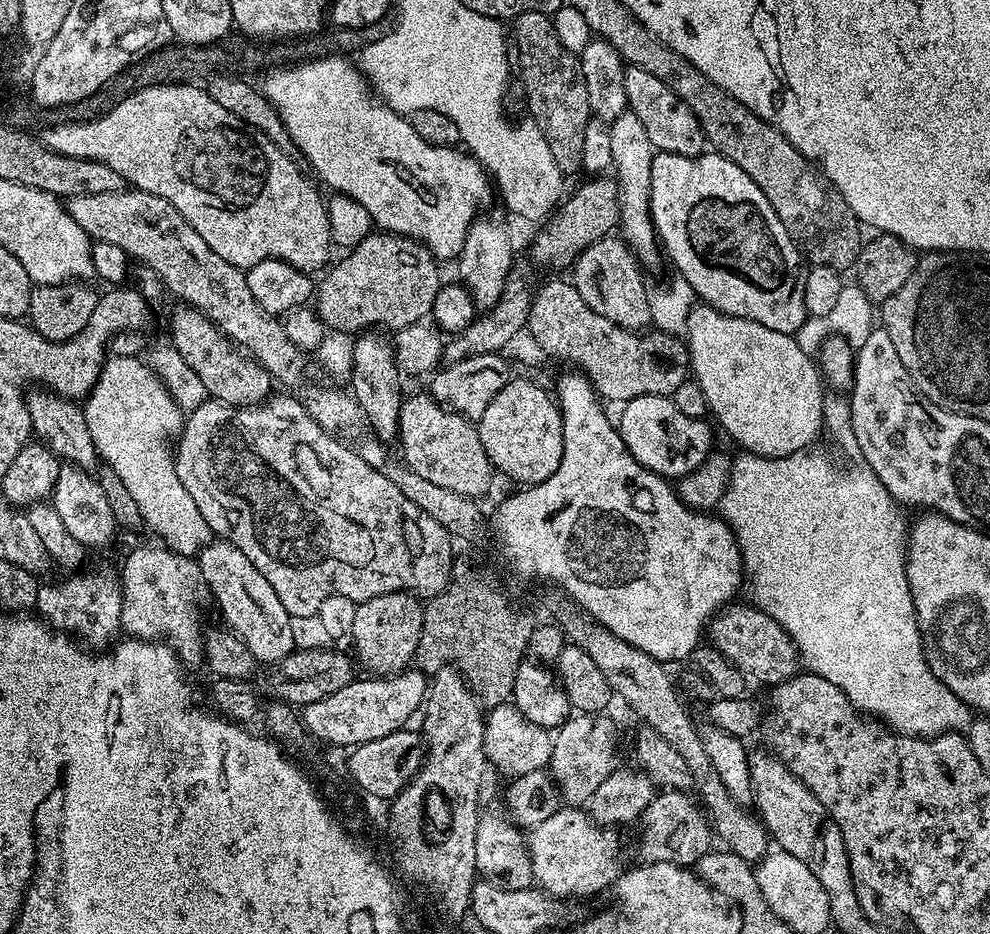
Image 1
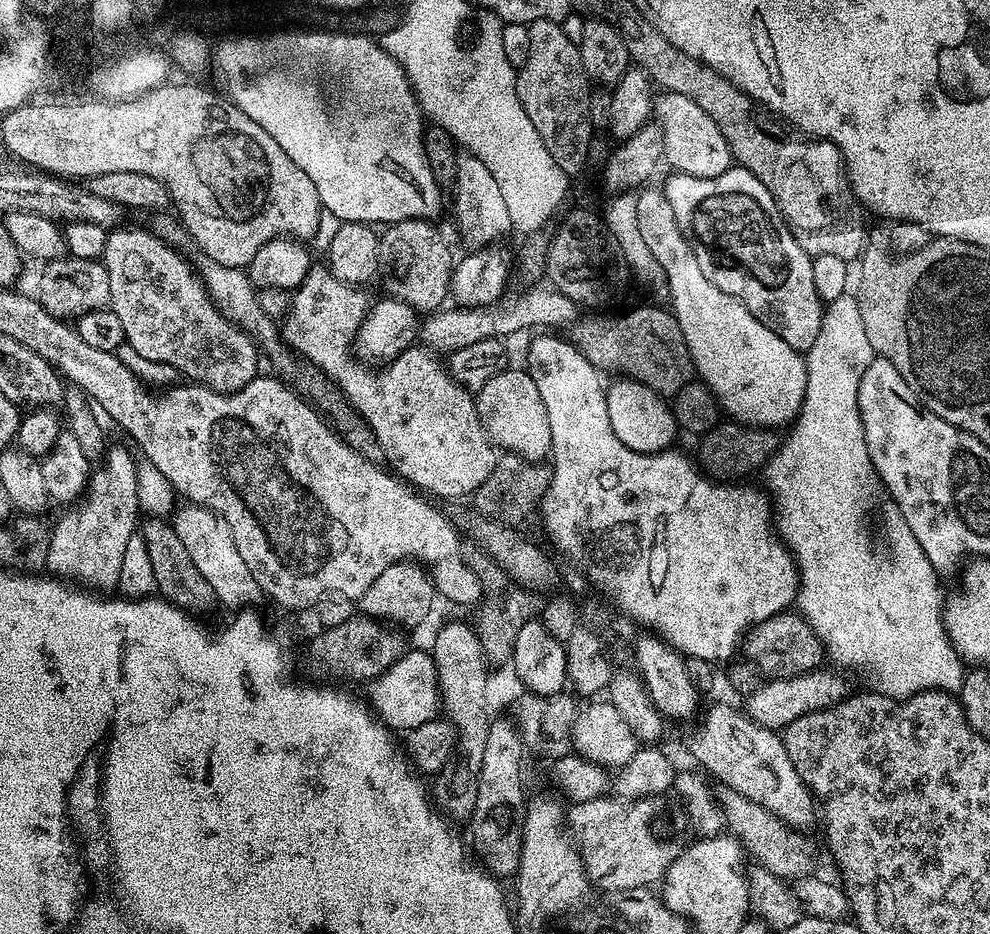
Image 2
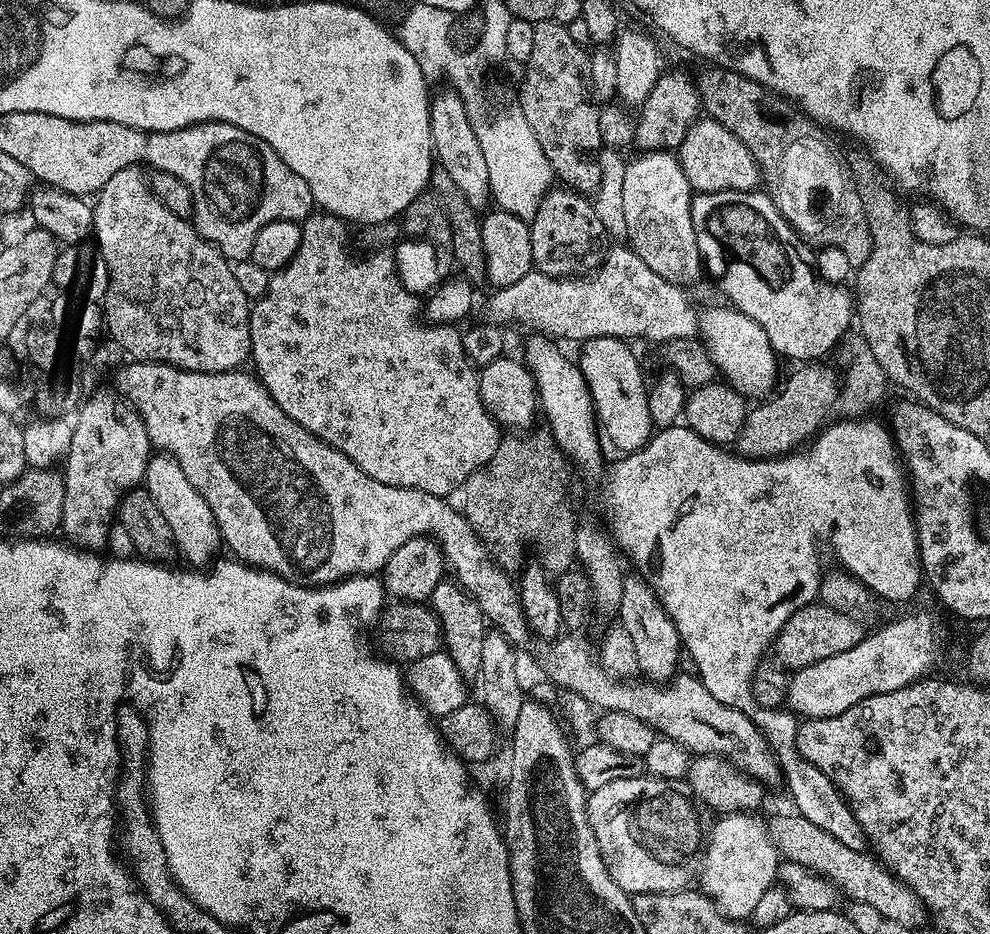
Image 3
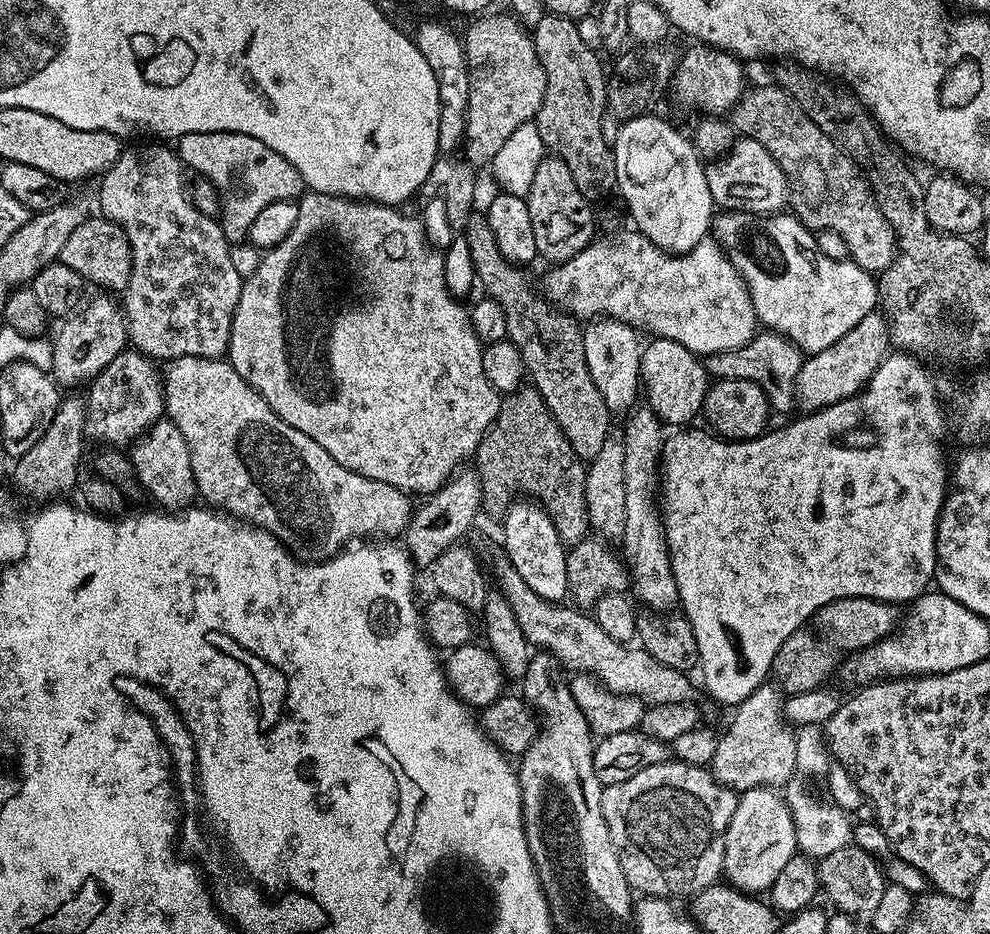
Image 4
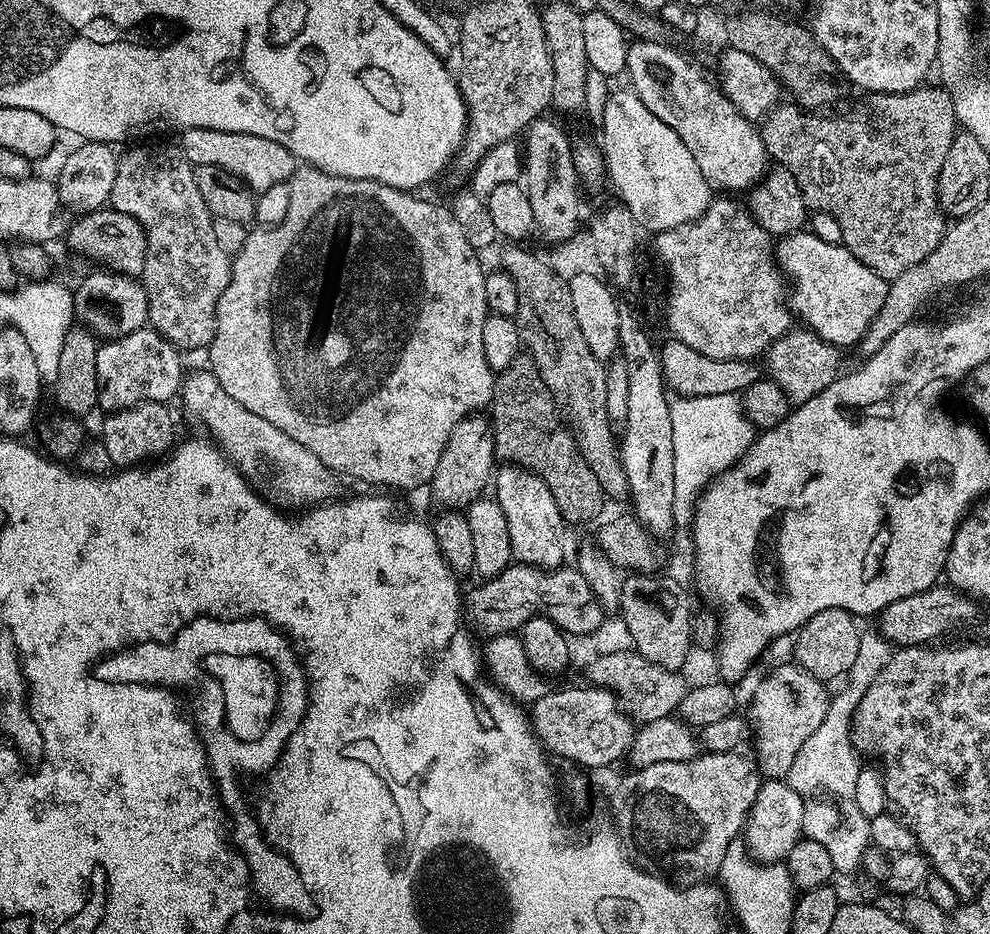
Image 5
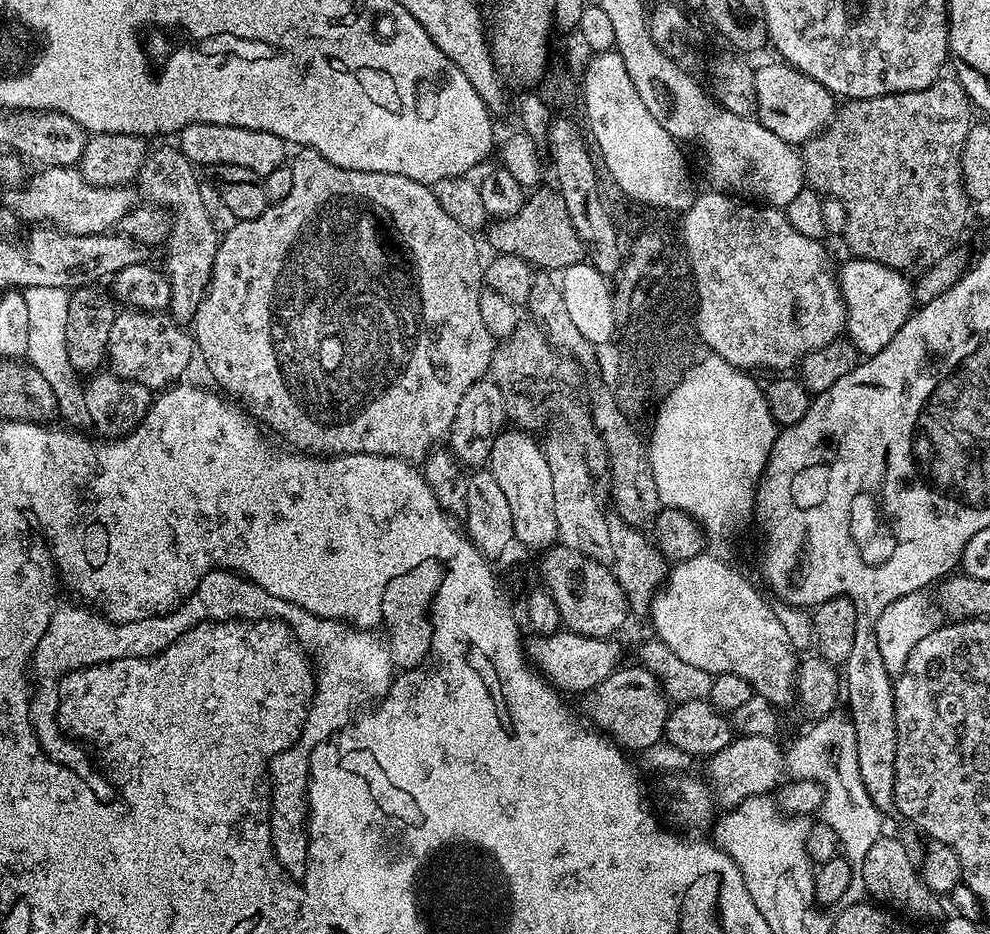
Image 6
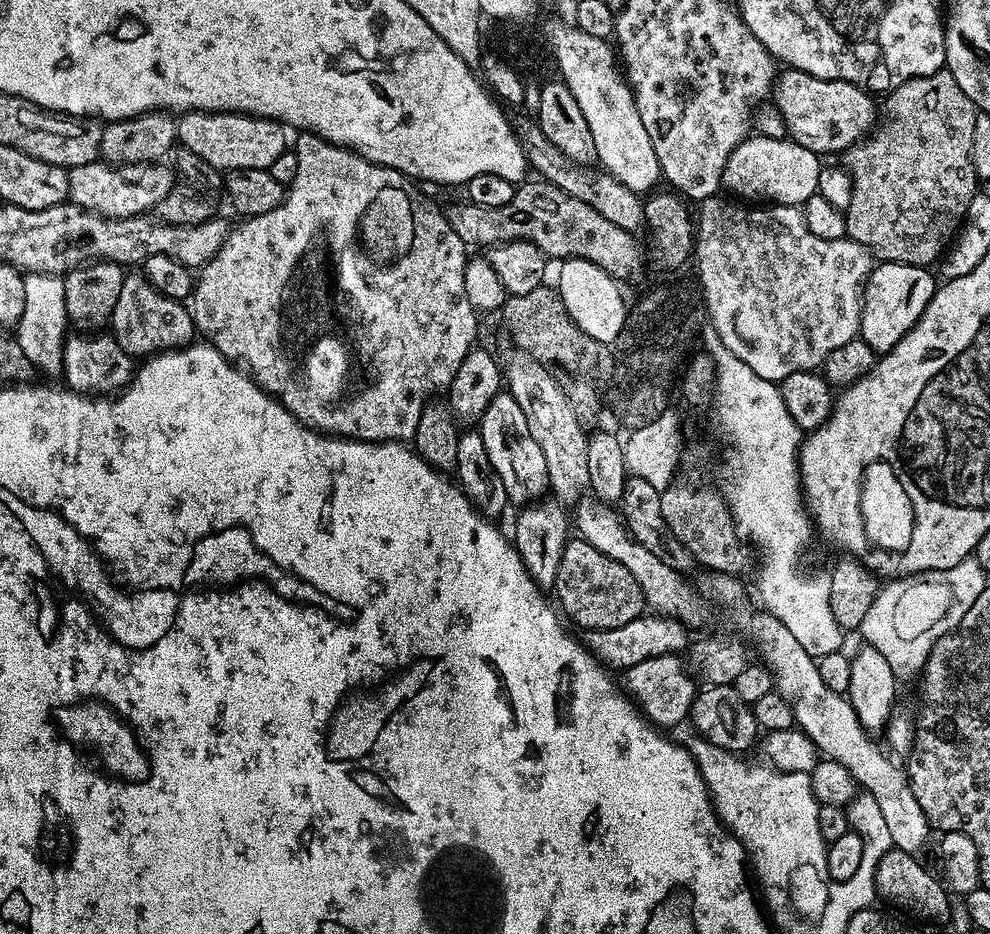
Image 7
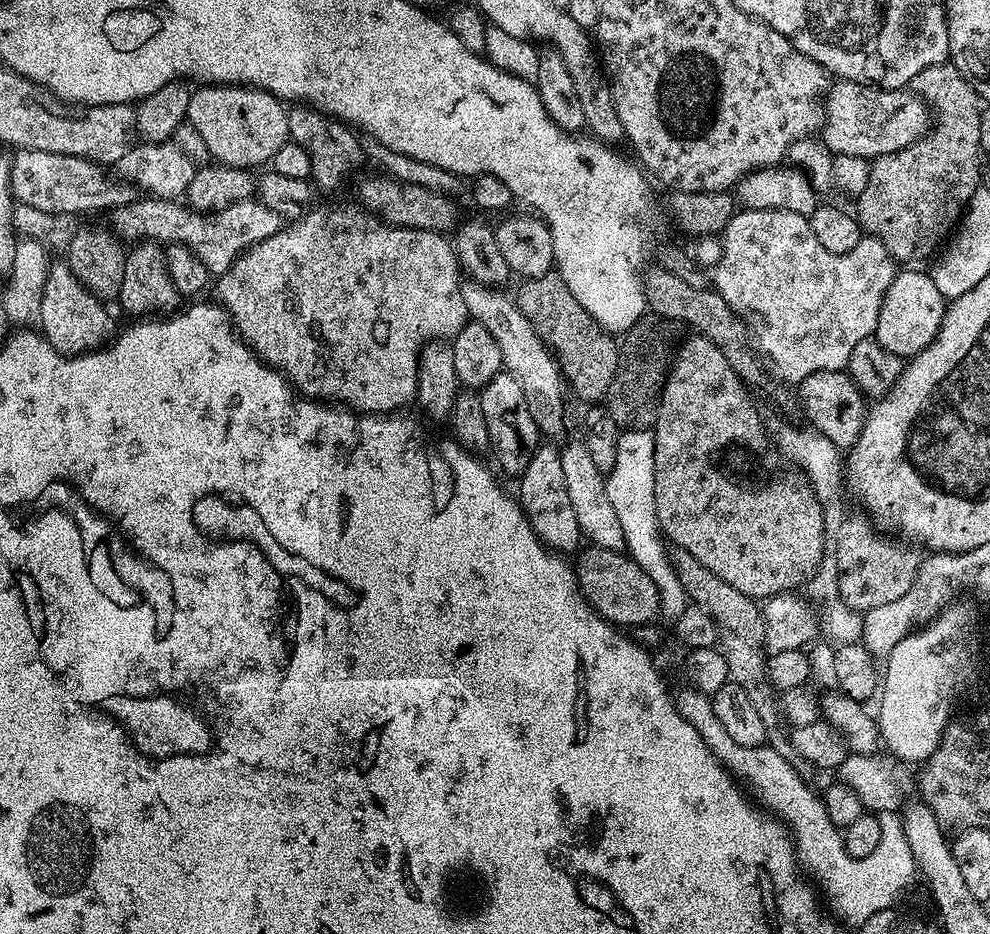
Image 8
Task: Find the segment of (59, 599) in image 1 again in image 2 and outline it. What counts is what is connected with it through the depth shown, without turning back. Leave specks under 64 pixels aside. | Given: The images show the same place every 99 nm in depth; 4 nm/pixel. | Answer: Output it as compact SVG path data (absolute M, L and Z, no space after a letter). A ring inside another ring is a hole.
M109 447L104 452L100 469L88 478L82 499L57 524L51 525L50 550L44 568L57 578L67 578L92 590L115 589L122 571L126 544L137 531L142 516L140 507L141 473L136 473L136 460L124 448Z

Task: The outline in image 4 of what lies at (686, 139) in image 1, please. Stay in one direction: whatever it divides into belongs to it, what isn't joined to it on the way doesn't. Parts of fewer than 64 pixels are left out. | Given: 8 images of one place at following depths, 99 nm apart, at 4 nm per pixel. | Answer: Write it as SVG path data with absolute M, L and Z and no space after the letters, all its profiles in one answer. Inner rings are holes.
M740 136L733 139L731 147L719 158L713 159L704 169L706 186L710 186L710 198L720 210L750 212L753 216L771 216L785 211L790 200L788 179L774 162L770 150L754 138Z

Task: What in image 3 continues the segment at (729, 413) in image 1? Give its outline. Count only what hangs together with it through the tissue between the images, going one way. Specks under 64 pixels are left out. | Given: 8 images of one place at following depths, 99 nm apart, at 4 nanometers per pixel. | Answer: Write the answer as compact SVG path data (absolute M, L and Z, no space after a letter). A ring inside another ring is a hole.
M644 150L627 161L625 178L623 179L622 199L623 211L626 216L626 240L633 252L654 270L654 274L662 274L670 282L681 286L688 286L692 276L702 272L702 261L698 242L694 234L692 221L693 191L686 174L680 165L680 157L672 150ZM731 306L708 308L699 313L698 336L710 358L716 363L717 373L745 398L764 398L777 387L776 363L778 357L766 330L754 318Z

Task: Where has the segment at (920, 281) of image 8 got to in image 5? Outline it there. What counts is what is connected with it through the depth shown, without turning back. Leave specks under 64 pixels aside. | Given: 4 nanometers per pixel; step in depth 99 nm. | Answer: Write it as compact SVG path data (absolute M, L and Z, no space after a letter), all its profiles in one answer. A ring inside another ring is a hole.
M810 230L779 237L774 244L774 263L782 273L783 279L790 285L790 308L798 317L799 323L801 320L804 323L801 325L807 331L815 332L817 336L835 344L841 350L847 349L847 344L859 345L870 322L874 322L874 318L882 310L882 304L886 302L889 281L870 270L870 266L863 264L843 244L822 242L822 238L818 238Z

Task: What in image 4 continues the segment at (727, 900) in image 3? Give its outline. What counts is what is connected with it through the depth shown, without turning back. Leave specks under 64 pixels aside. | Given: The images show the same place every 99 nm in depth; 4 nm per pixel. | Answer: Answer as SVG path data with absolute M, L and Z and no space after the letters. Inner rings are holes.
M755 788L754 790L746 790L739 793L736 801L736 809L734 810L734 818L730 818L730 826L726 826L726 834L724 835L724 871L723 875L726 877L727 883L731 887L745 893L745 894L764 894L771 888L774 878L778 878L779 872L786 866L786 862L790 862L792 856L797 855L798 849L796 847L796 831L794 830L794 818L790 814L788 804L784 801L783 795L779 791L770 788Z

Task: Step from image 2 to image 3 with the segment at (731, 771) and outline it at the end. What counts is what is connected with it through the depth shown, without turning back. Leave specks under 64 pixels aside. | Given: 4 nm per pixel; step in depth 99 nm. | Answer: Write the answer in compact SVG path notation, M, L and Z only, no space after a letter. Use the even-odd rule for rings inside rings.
M576 630L561 634L540 652L540 668L557 684L557 689L582 694L597 710L634 714L634 718L642 718L642 722L649 724L663 739L678 742L689 753L725 757L769 789L781 787L779 762L766 738L740 708L718 702L718 698L706 690L699 675L677 674L667 682L611 676L600 663L594 644L592 648L591 642L580 635L584 634Z

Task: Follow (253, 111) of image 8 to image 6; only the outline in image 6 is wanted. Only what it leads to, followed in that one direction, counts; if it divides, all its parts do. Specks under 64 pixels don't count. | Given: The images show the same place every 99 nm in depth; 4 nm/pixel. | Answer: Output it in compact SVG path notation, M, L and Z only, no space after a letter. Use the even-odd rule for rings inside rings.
M191 124L178 134L178 147L185 158L193 165L211 166L213 164L237 164L246 166L257 176L263 178L270 170L285 167L284 148L286 142L269 132L250 130L238 126L218 126L217 124Z

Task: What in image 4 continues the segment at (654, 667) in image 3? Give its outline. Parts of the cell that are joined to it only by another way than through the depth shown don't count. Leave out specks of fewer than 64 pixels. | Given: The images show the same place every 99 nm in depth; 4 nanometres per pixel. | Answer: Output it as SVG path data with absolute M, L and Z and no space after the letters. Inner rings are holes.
M647 406L635 407L628 418L623 427L626 446L626 522L622 559L628 569L631 595L637 601L640 599L648 607L645 609L649 613L668 614L679 605L680 591L672 573L668 543L664 537L664 521L658 503L660 454L664 450L666 428Z

